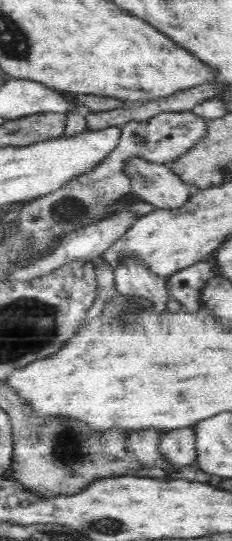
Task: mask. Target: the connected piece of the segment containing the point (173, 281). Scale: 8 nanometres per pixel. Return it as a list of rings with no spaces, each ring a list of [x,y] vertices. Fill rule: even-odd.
[[[204,260],[166,277],[173,299],[181,304],[181,311],[191,315],[203,312],[198,302],[198,291],[202,283],[215,273],[210,261]]]

